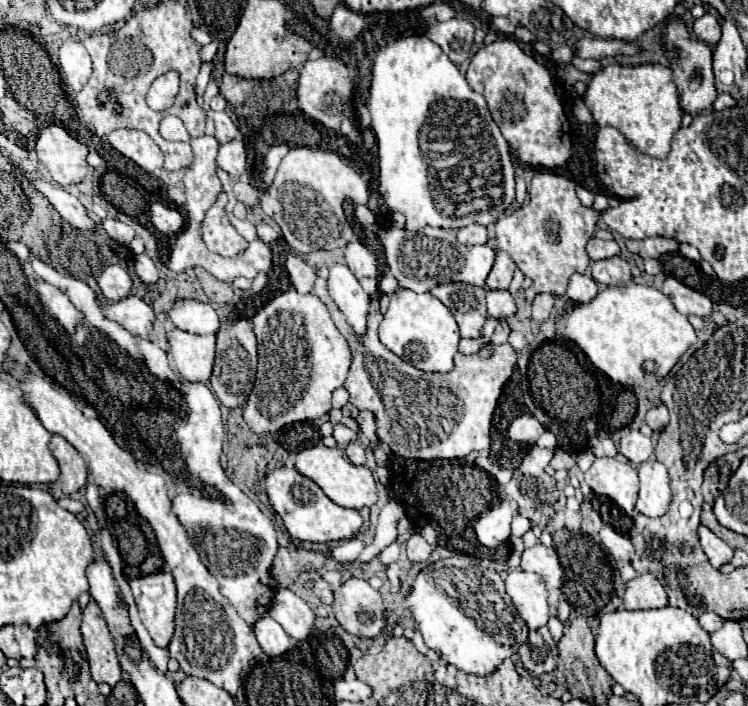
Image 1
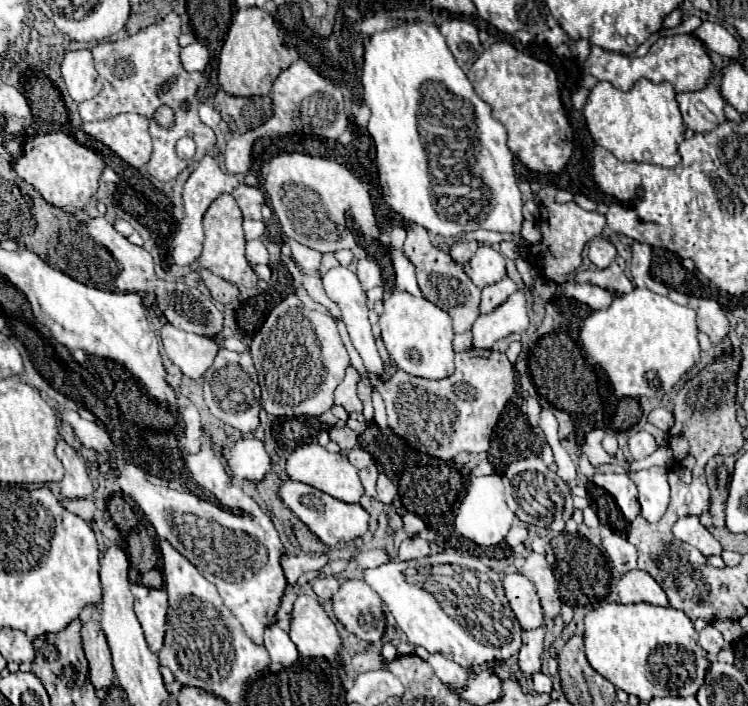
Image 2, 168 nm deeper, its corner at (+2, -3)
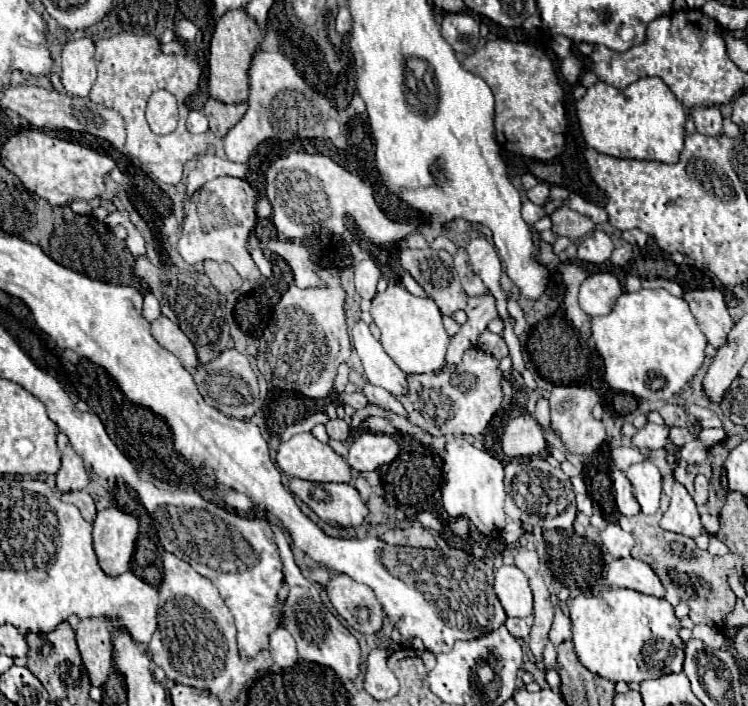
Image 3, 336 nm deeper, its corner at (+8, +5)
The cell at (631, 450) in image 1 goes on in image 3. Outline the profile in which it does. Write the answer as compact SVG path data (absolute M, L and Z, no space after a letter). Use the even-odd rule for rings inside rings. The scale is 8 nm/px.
M646 424L644 428L638 430L636 436L632 436L632 446L638 450L658 450L664 448L666 438L668 438L668 428Z

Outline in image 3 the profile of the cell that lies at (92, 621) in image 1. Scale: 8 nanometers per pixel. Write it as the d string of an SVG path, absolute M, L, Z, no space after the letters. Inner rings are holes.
M80 620L76 640L92 686L102 686L112 670L112 642L106 620Z

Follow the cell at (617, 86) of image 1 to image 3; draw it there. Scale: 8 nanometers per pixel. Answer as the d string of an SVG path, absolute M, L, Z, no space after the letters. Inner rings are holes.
M640 78L624 90L596 82L576 102L576 114L586 144L614 158L660 160L674 164L684 148L684 106L660 78Z

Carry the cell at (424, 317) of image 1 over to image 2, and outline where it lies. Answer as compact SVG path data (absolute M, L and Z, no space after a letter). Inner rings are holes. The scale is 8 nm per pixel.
M394 290L384 300L384 312L380 314L380 328L384 346L400 370L428 380L440 380L454 372L452 318L426 298L416 298L410 296L408 292Z

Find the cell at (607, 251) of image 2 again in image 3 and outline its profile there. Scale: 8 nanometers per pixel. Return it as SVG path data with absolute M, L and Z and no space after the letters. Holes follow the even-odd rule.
M594 230L590 232L578 246L578 258L584 262L592 262L592 264L602 264L610 258L614 250L612 240L606 236L606 232L602 230Z

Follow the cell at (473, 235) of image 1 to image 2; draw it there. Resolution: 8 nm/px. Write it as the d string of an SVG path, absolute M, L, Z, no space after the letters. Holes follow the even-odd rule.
M460 242L460 244L456 244L456 246L450 250L450 256L452 256L456 262L466 264L466 262L474 256L476 248L478 248L476 242Z

